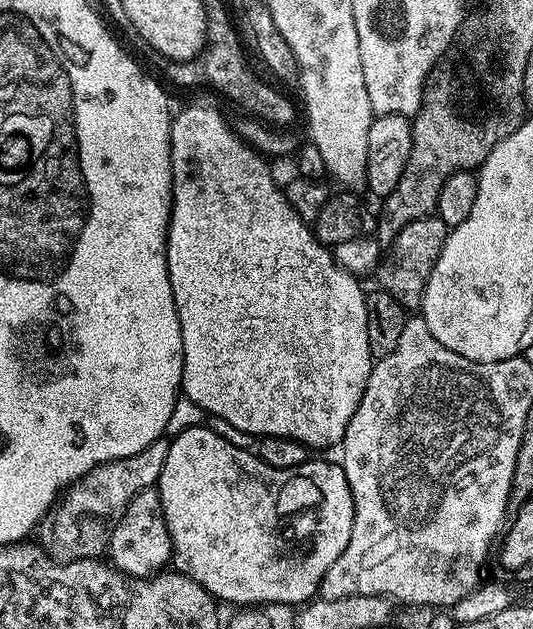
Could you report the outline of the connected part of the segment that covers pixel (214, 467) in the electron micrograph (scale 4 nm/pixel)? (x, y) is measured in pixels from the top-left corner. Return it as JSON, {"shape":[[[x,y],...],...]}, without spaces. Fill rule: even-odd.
{"shape":[[[206,425],[187,429],[183,433],[172,436],[168,442],[167,457],[163,461],[163,469],[159,473],[155,490],[159,493],[159,501],[163,505],[167,529],[173,542],[176,566],[184,574],[191,576],[199,585],[203,585],[203,589],[207,589],[207,593],[211,593],[213,598],[222,604],[237,603],[233,605],[242,608],[270,603],[304,605],[310,602],[320,592],[321,582],[327,569],[331,569],[331,565],[335,565],[335,561],[339,561],[339,553],[343,553],[343,549],[347,549],[347,541],[351,541],[353,498],[351,489],[347,485],[345,470],[336,462],[324,463],[317,457],[310,458],[309,462],[295,465],[291,469],[275,469],[264,463],[252,450],[236,447],[231,441],[225,440],[219,433],[213,432]]]}

